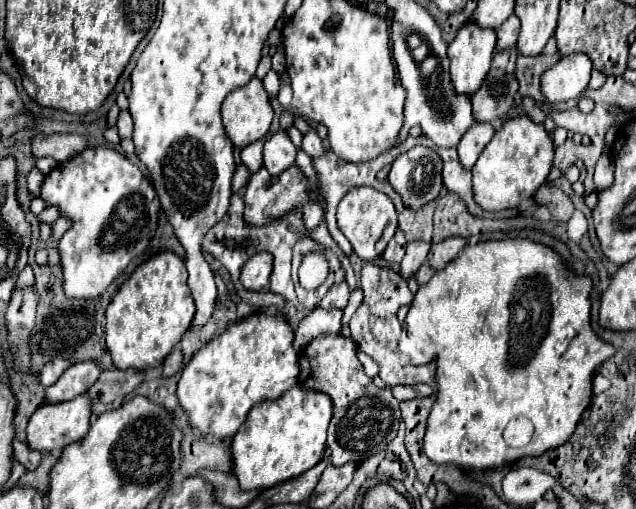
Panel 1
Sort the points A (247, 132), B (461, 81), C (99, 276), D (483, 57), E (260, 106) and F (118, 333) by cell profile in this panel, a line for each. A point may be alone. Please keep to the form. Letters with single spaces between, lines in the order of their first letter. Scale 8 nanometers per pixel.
A E
B D
C
F

